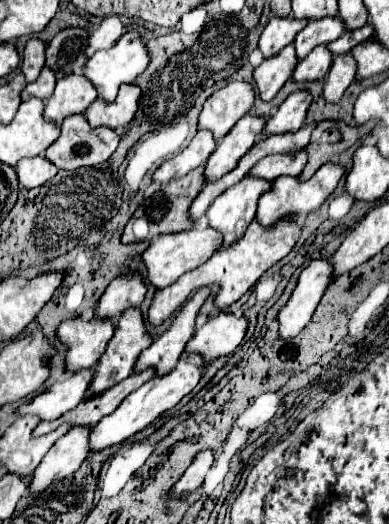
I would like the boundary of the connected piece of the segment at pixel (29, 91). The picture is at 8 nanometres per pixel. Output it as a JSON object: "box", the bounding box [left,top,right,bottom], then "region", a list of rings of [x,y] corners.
{"box":[20,68,56,100],"region":[[[42,68],[40,76],[22,90],[22,96],[20,98],[22,100],[28,100],[28,98],[48,100],[50,98],[50,92],[54,92],[54,84],[56,84],[54,72],[50,72],[50,68]]]}

